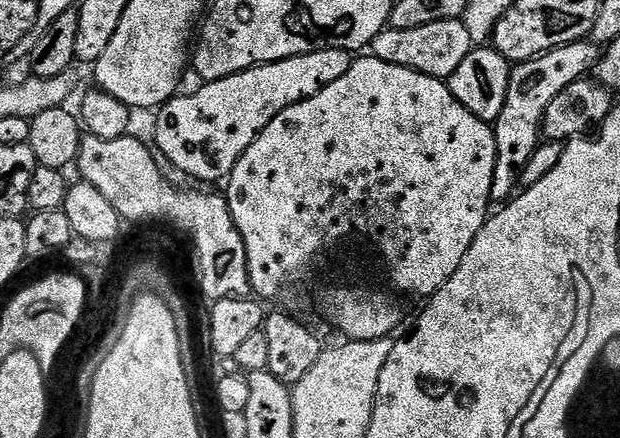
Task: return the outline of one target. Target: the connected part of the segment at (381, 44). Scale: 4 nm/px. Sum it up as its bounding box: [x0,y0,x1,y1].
[369,20,472,80]

